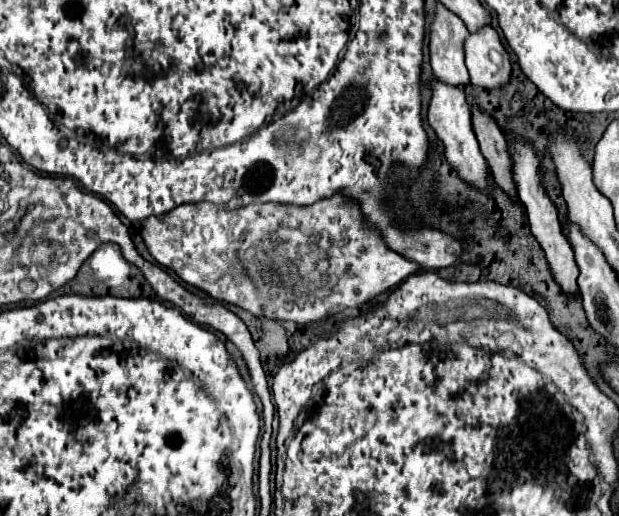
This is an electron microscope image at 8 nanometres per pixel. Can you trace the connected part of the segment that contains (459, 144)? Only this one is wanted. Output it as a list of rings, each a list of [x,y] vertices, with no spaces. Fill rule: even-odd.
[[[431,79],[431,99],[429,99],[429,125],[437,133],[437,137],[445,143],[445,157],[451,167],[459,173],[459,177],[479,189],[487,187],[487,161],[479,151],[479,143],[471,129],[471,113],[465,101],[465,93],[461,87],[441,83],[439,79]]]

